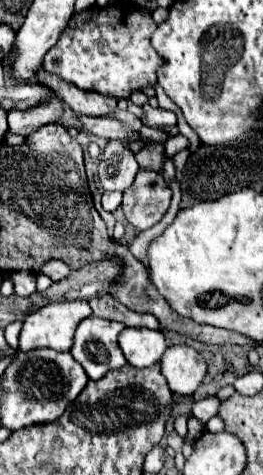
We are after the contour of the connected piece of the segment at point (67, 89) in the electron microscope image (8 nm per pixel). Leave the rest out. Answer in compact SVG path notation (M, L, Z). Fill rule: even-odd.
M43 69L37 75L39 75L37 81L43 83L43 87L53 91L61 101L65 101L79 115L107 117L107 115L113 115L119 109L125 109L125 111L133 113L139 119L143 115L143 109L133 105L127 99L123 101L123 99L113 99L111 95L97 95L95 91L81 91L79 87L73 87L73 83L65 83L63 79L47 75Z

